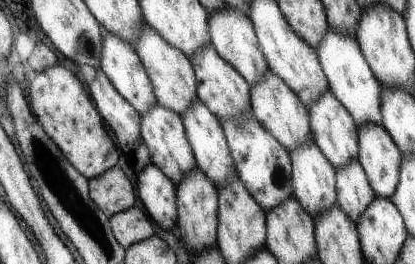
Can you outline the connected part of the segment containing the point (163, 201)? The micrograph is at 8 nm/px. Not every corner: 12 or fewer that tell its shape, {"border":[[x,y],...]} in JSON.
{"border":[[155,164],[137,173],[139,199],[165,230],[177,228],[177,185]]}

